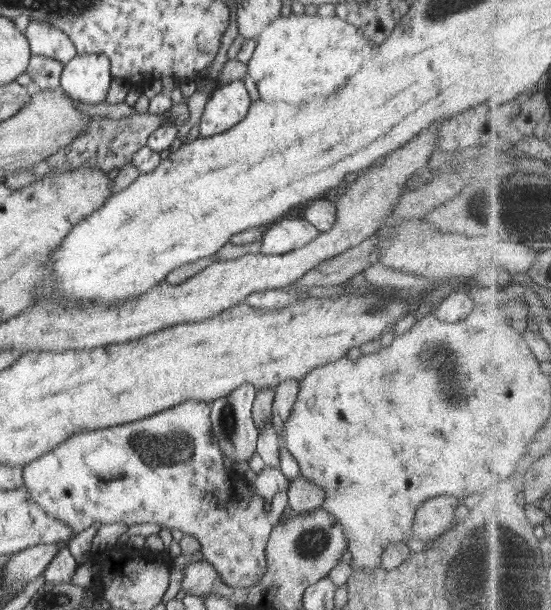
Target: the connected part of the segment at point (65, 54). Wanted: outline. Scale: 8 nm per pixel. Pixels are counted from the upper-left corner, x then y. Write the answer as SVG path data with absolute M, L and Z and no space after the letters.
M32 20L25 30L31 54L50 57L66 64L77 55L70 37L55 26Z

